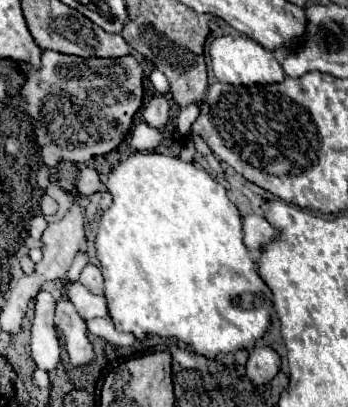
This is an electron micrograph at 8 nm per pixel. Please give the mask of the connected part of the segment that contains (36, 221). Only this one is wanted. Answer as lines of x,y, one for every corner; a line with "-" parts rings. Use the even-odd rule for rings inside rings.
43,215
33,217
33,219
29,221
29,235
31,235
33,239
39,239
41,233
45,231
45,227
47,227
47,221
43,219

